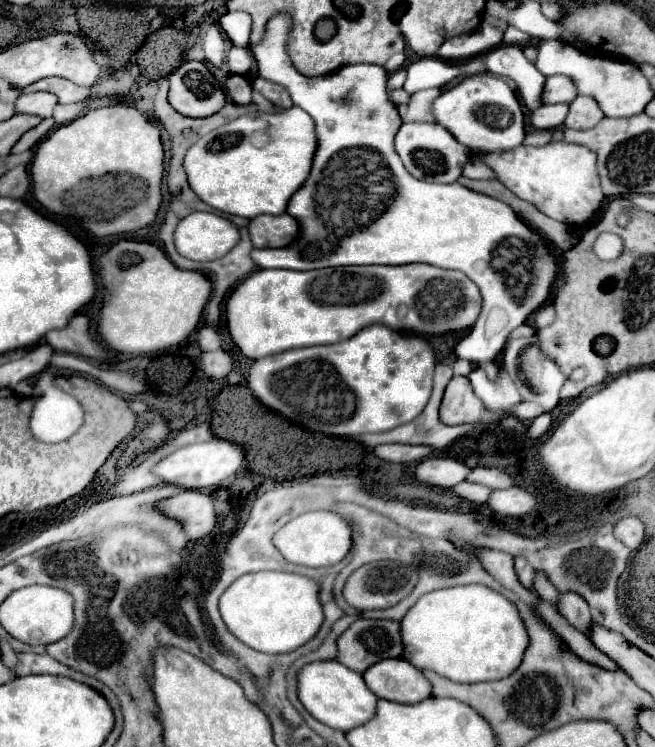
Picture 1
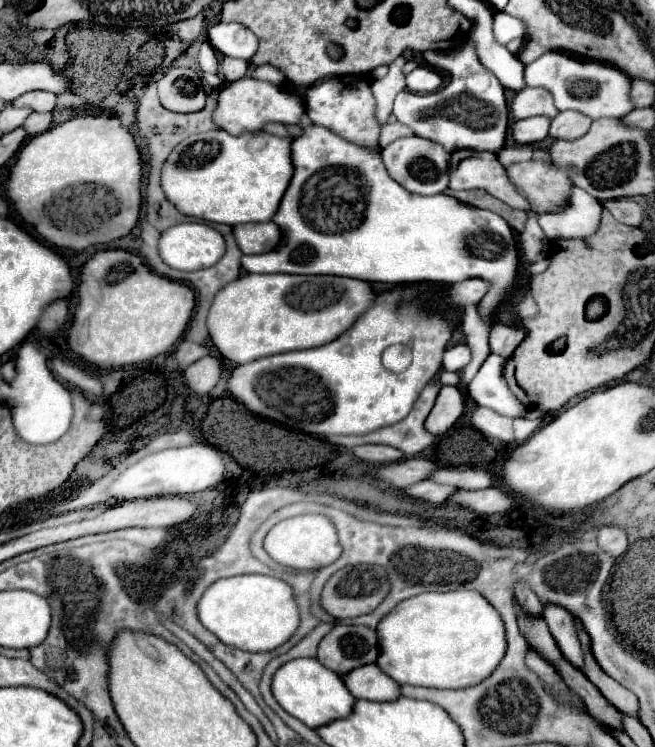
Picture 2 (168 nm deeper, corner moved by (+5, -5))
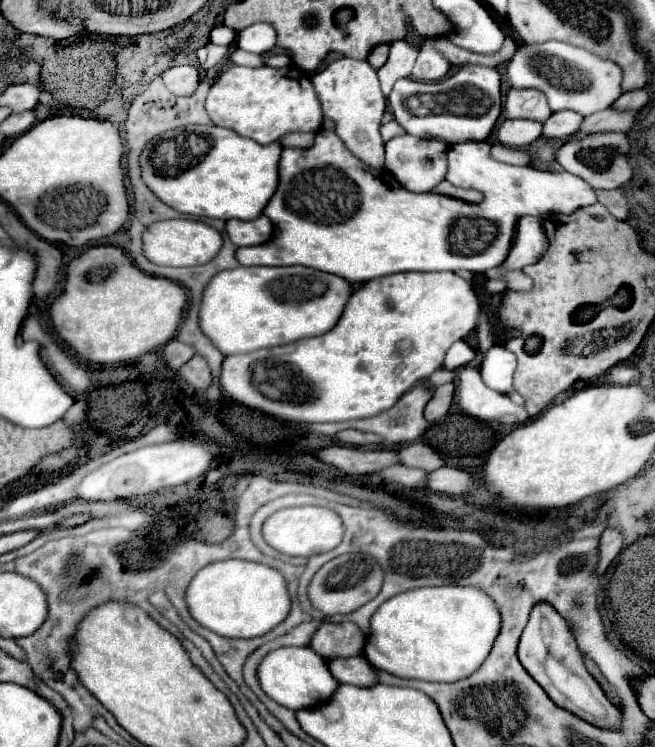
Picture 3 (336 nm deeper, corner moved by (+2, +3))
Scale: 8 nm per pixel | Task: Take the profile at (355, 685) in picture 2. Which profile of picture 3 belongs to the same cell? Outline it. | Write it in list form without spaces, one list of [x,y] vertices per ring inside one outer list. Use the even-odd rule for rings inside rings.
[[[342,658],[342,660],[332,660],[330,672],[340,684],[350,684],[350,686],[360,686],[360,688],[370,688],[378,684],[378,672],[372,668],[372,664],[364,658]]]

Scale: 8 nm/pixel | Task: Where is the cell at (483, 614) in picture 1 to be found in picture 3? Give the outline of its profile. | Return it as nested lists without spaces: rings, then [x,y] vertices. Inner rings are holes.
[[[474,586],[416,588],[386,600],[370,620],[366,658],[398,678],[456,682],[474,674],[488,658],[500,630],[494,600]]]

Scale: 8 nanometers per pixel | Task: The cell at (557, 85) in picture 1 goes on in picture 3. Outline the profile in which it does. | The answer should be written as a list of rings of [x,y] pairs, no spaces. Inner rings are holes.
[[[534,88],[528,90],[510,90],[504,102],[504,114],[506,118],[528,118],[546,122],[552,114],[546,94]]]

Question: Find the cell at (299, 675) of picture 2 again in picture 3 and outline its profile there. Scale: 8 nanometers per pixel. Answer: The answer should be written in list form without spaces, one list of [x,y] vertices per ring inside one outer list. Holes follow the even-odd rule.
[[[286,646],[270,652],[258,666],[258,680],[262,684],[262,690],[272,700],[278,700],[278,704],[290,710],[306,710],[318,706],[318,702],[328,702],[338,688],[338,682],[330,674],[328,662],[308,646],[304,648]]]

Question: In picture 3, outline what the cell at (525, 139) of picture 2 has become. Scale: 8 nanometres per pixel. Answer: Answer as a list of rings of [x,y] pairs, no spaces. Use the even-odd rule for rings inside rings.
[[[504,120],[498,128],[498,140],[504,146],[528,146],[540,138],[544,124],[536,120]]]

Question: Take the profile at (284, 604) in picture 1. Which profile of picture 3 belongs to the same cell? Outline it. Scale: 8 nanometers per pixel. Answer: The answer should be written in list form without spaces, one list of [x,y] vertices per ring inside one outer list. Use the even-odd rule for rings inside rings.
[[[224,560],[202,568],[186,590],[186,604],[192,618],[204,628],[226,638],[264,636],[282,624],[290,614],[290,594],[284,576],[266,564],[246,560]]]

